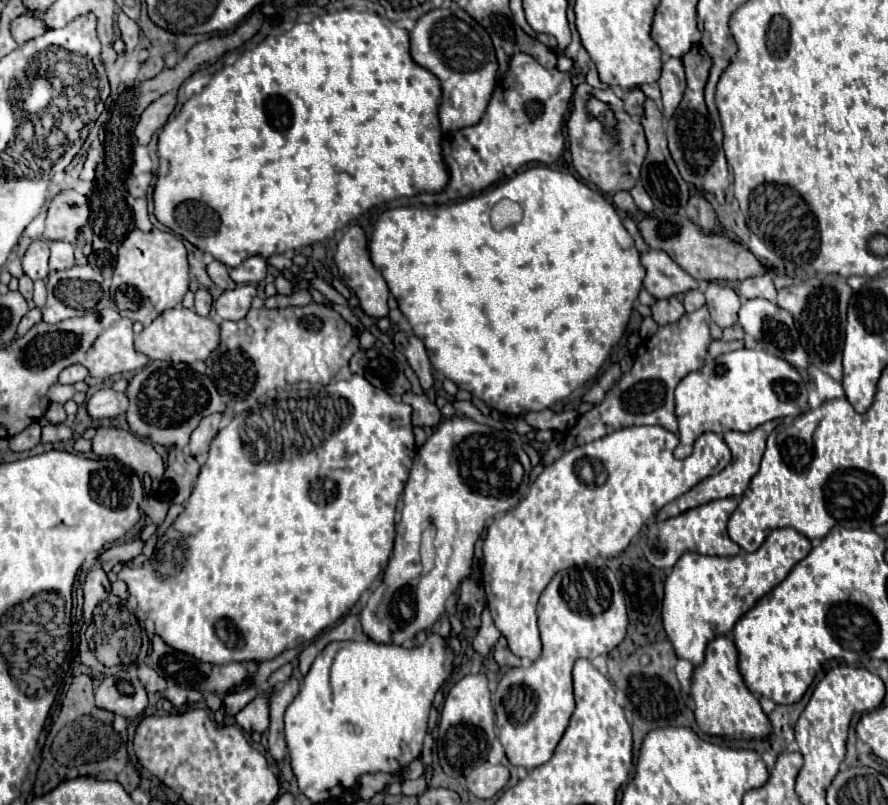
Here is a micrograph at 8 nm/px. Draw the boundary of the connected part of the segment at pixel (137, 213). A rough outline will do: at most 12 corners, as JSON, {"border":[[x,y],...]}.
{"border":[[146,197],[132,199],[136,228],[150,231]]}

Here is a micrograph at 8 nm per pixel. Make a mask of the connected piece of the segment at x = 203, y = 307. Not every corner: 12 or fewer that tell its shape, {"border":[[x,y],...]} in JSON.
{"border":[[198,289],[194,311],[206,317],[212,309],[212,295]]}

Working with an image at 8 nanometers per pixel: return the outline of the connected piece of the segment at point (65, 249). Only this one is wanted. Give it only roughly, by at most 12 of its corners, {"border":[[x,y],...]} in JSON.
{"border":[[50,241],[50,269],[74,265],[74,245]]}

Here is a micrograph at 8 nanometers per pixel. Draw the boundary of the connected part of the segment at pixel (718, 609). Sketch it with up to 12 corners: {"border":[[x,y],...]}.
{"border":[[774,529],[756,553],[684,553],[664,629],[694,667],[812,543]]}

